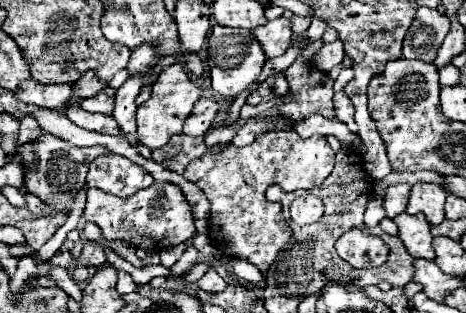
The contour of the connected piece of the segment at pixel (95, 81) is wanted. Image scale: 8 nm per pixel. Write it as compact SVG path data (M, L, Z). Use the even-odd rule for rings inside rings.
M94 71L84 73L84 77L80 81L74 83L74 97L78 99L86 99L86 97L94 97L96 93L100 93L106 87L106 83L102 83Z

